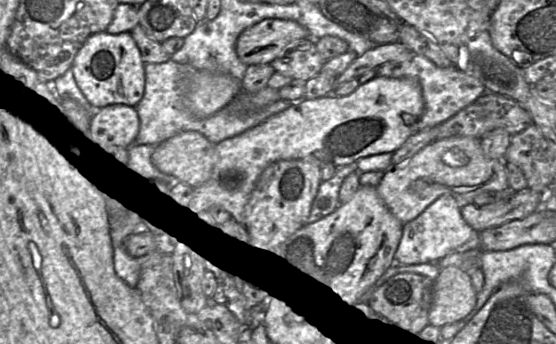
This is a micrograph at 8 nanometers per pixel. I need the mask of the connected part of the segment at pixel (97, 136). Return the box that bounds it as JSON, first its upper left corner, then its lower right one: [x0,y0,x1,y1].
[90,105,140,149]

